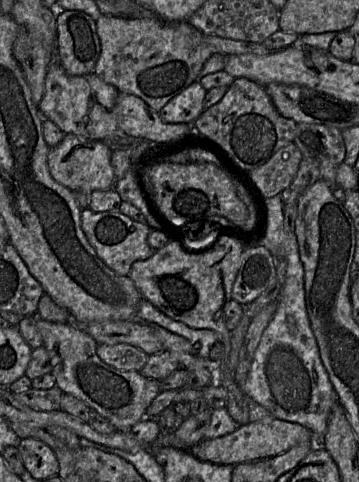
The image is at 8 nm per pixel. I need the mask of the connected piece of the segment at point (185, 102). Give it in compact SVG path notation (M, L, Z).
M195 81L168 101L159 116L167 123L192 124L204 112L206 93L205 88Z

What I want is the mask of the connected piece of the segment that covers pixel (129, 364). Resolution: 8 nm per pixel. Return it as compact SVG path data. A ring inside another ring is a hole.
M124 343L98 344L97 355L106 364L125 371L140 371L149 356L144 351Z

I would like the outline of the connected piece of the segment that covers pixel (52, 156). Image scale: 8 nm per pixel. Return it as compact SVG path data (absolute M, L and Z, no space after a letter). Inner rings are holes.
M66 134L62 142L51 148L48 154L48 168L58 183L73 192L92 193L114 187L115 175L111 165L112 150L100 140L88 140L74 134Z

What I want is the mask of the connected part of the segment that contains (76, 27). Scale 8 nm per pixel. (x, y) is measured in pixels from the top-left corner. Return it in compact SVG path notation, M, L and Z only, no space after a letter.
M59 11L56 25L57 48L65 72L71 76L94 73L101 45L93 18L82 11Z

